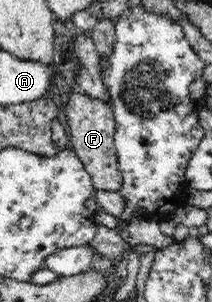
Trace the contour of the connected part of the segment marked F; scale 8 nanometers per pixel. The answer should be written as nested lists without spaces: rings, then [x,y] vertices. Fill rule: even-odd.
[[[79,92],[71,96],[66,108],[66,118],[70,128],[69,146],[91,176],[95,190],[119,192],[123,176],[118,169],[118,154],[115,147],[116,121],[111,105]]]

